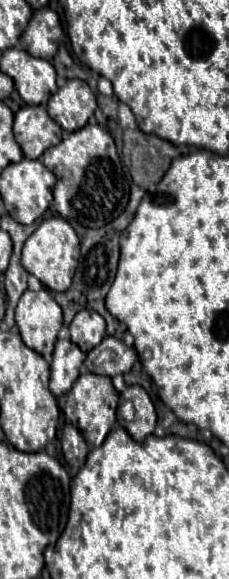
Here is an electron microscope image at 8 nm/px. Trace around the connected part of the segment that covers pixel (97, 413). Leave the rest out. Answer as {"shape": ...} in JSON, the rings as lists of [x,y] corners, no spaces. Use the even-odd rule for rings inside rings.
{"shape":[[[83,373],[71,393],[75,397],[75,415],[81,435],[91,447],[99,447],[117,419],[119,393],[109,377],[95,373]]]}

